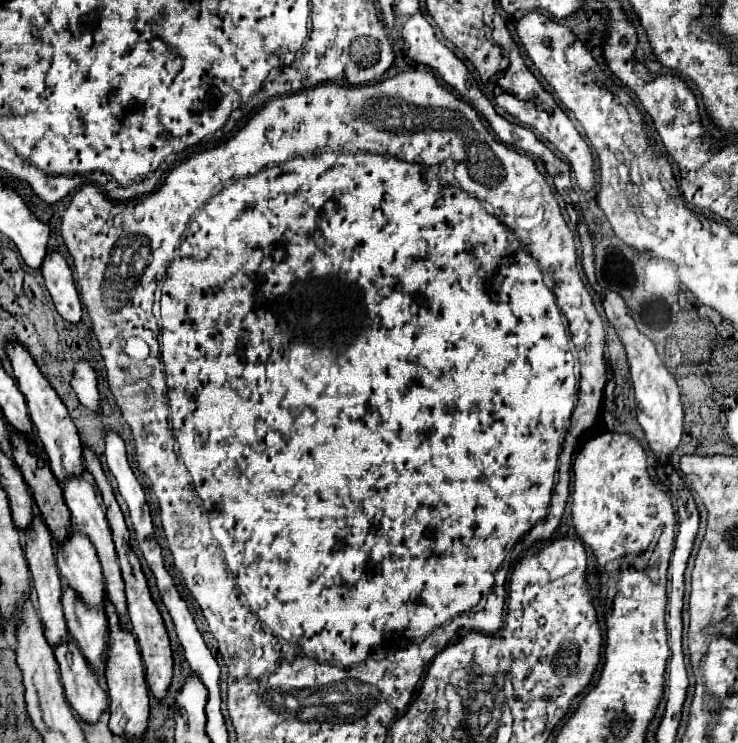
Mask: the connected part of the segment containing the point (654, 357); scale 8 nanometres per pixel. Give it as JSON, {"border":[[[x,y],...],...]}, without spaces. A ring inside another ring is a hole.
{"border":[[[605,291],[603,293],[603,309],[627,351],[629,375],[633,381],[633,391],[635,391],[635,401],[637,401],[637,421],[643,427],[649,449],[657,455],[657,459],[669,457],[671,451],[679,445],[681,433],[683,433],[683,403],[679,397],[679,387],[677,387],[673,375],[663,365],[661,357],[657,355],[653,341],[647,339],[643,333],[639,333],[639,329],[635,327],[635,321],[631,317],[623,297],[615,291]]]}

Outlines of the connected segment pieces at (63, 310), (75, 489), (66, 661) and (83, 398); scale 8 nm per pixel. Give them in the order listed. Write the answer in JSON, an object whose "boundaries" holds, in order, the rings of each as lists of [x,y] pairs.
{"boundaries":[[[[49,249],[43,259],[41,273],[45,279],[47,291],[51,293],[51,299],[55,303],[57,313],[69,323],[79,323],[81,299],[77,295],[71,269],[69,269],[67,261],[63,259],[63,255],[59,251]]],[[[75,477],[75,479],[65,481],[63,493],[65,493],[65,503],[67,503],[69,511],[71,511],[73,529],[75,529],[75,531],[81,531],[81,533],[93,543],[93,547],[95,547],[95,551],[97,551],[97,557],[99,557],[99,561],[101,561],[103,575],[105,575],[107,597],[109,597],[109,601],[115,605],[115,611],[117,611],[117,615],[119,615],[119,623],[121,623],[121,627],[125,627],[125,631],[131,631],[131,627],[129,627],[129,615],[127,615],[125,585],[123,585],[123,579],[121,579],[121,569],[119,569],[119,563],[117,563],[115,543],[113,543],[113,535],[111,535],[111,527],[109,527],[105,509],[101,507],[99,497],[97,497],[93,485],[89,485],[83,477]]],[[[73,639],[65,647],[55,649],[55,657],[61,667],[67,703],[77,713],[79,721],[95,725],[107,709],[107,693],[99,689],[97,675],[93,675],[93,669],[85,663],[81,651],[77,651]]],[[[79,363],[75,367],[75,375],[71,381],[79,401],[89,409],[99,409],[99,391],[97,391],[97,375],[89,363]]]]}

